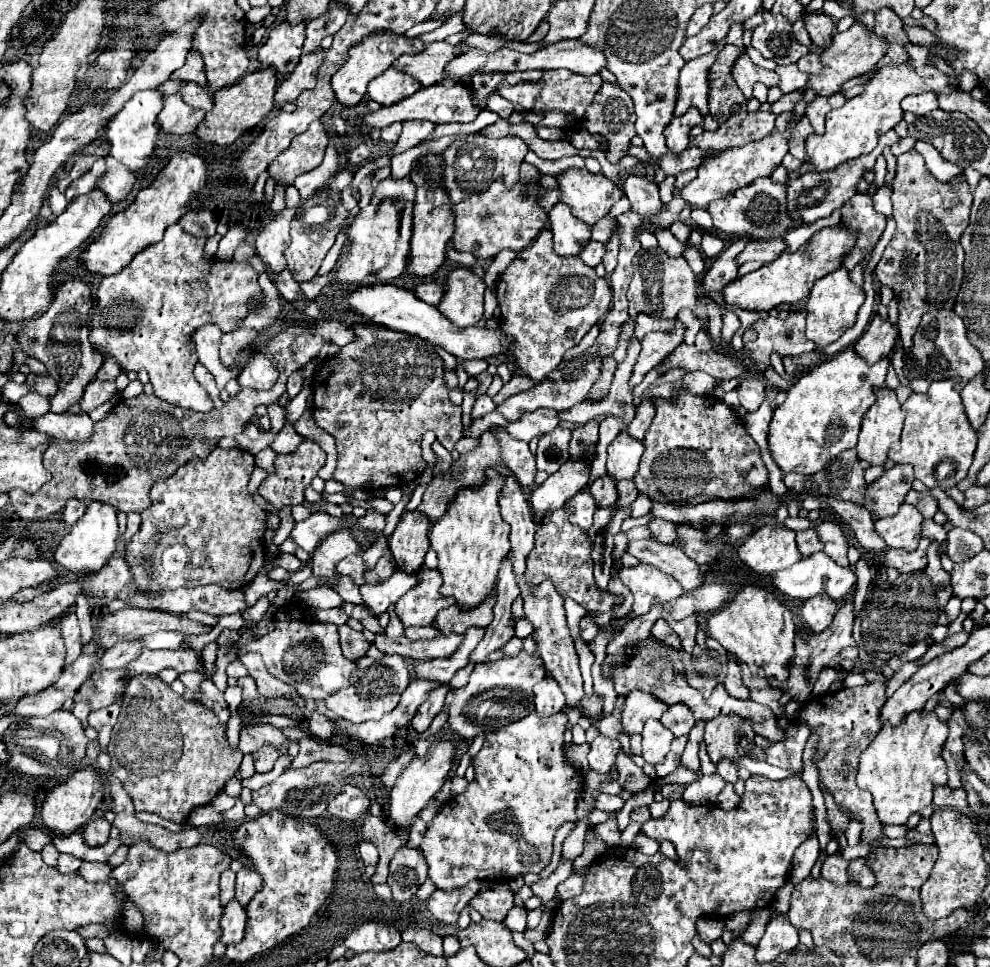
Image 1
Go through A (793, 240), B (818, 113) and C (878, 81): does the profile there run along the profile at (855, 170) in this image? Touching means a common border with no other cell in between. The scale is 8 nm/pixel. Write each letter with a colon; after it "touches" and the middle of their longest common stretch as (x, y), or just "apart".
A: touches (822, 217)
B: apart
C: touches (857, 156)

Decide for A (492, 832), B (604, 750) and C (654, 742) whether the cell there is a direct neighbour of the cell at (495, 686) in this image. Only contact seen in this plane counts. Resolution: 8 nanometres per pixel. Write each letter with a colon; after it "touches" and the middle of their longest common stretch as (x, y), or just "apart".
A: touches (506, 724)
B: apart
C: apart

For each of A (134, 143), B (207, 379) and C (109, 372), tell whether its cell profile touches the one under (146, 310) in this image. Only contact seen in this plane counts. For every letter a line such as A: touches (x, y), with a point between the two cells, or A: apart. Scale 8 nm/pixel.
A: apart
B: touches (202, 386)
C: touches (116, 361)

